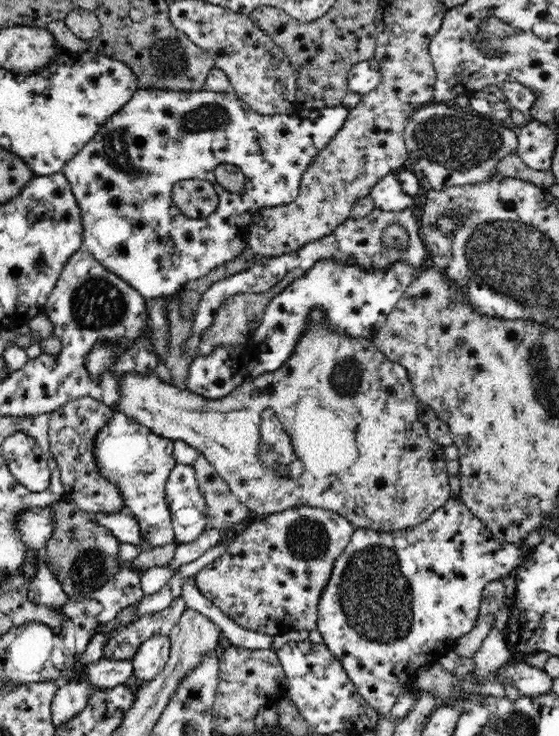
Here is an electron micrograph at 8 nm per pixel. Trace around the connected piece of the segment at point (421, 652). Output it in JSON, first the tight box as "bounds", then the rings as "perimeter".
{"bounds":[317,498,531,716],"perimeter":[[[458,498],[449,499],[440,509],[434,511],[428,519],[420,524],[408,528],[398,529],[393,532],[378,532],[372,529],[355,528],[346,548],[335,560],[334,568],[328,580],[327,588],[324,589],[318,606],[317,630],[324,638],[324,645],[342,663],[344,670],[351,681],[356,685],[358,693],[372,708],[381,715],[388,716],[396,699],[404,692],[403,688],[410,685],[417,669],[421,666],[436,663],[449,650],[455,650],[456,643],[461,637],[468,635],[475,628],[476,620],[479,618],[480,602],[484,587],[492,581],[506,578],[522,564],[529,563],[531,552],[524,550],[518,543],[500,541],[482,521],[468,509]]]}

